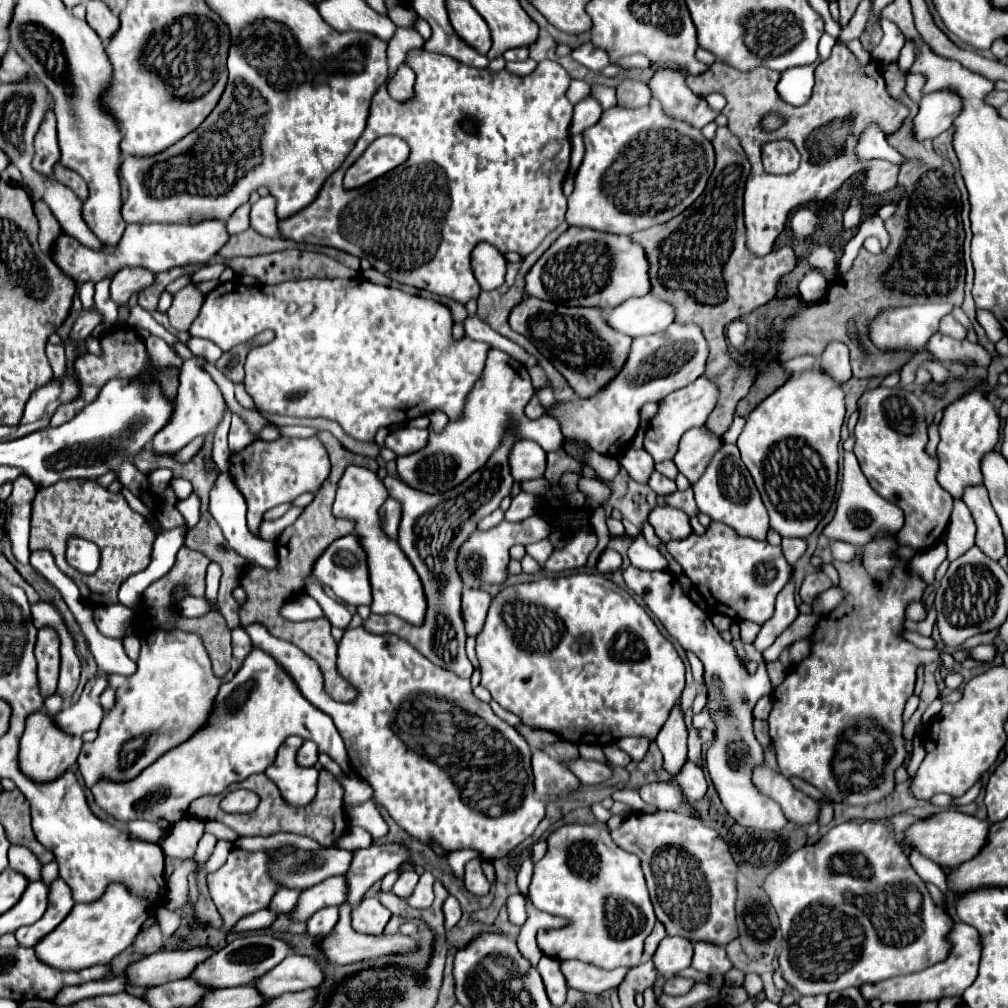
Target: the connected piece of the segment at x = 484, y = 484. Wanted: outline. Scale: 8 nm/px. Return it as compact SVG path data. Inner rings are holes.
M509 433L501 447L489 457L489 463L475 471L467 481L457 485L455 489L449 489L445 493L427 495L423 491L417 491L409 485L405 485L397 477L385 477L383 485L389 491L389 497L397 499L401 503L401 525L399 525L399 547L407 555L407 559L413 563L415 571L419 573L425 595L427 595L427 617L421 627L409 625L403 619L397 619L395 615L371 615L363 625L371 633L393 633L401 639L409 641L419 653L423 653L427 659L431 659L435 665L453 671L459 677L471 677L473 665L469 663L465 655L465 627L461 619L461 579L457 575L455 557L461 547L461 543L477 529L477 523L493 513L503 497L511 493L513 477L509 473L509 461L507 455L515 443L515 437Z

